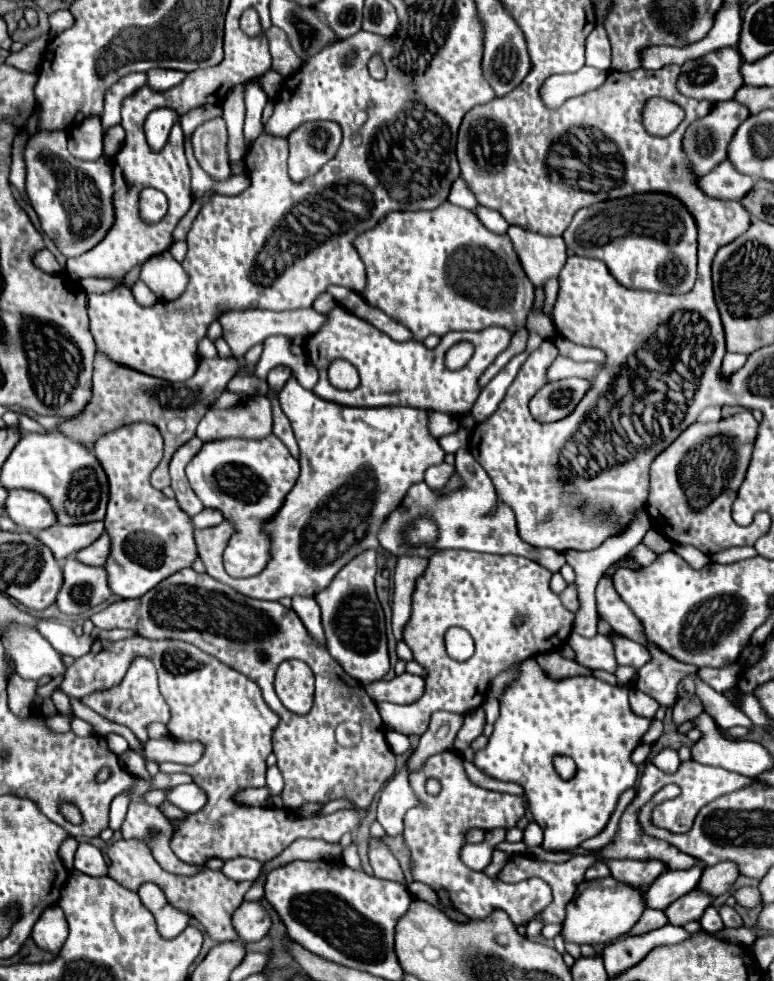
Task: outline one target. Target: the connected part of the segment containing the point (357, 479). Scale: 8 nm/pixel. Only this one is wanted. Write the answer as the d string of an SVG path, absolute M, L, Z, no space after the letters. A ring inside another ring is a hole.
M292 374L286 386L280 390L280 406L288 420L292 422L294 436L300 446L300 476L286 496L280 510L266 520L268 538L270 538L270 560L268 566L252 578L232 578L226 574L222 566L222 552L234 534L234 524L224 520L218 526L194 530L194 542L198 548L198 556L206 566L206 572L228 584L236 592L256 598L256 600L280 600L284 596L316 596L322 588L326 588L332 578L360 552L376 550L378 532L386 522L386 516L394 512L408 488L424 480L424 472L428 466L440 464L444 460L444 452L438 446L438 440L428 434L426 422L428 412L408 408L408 406L386 406L386 408L350 408L336 402L328 402L314 392L302 388Z

